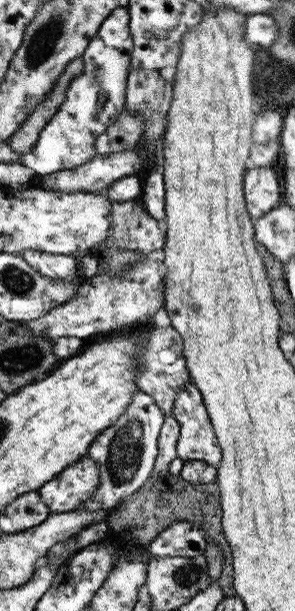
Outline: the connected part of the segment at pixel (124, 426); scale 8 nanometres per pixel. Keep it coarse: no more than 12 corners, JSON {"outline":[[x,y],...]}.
{"outline":[[138,390],[86,456],[98,491],[74,511],[117,507],[149,481],[165,413]]}

